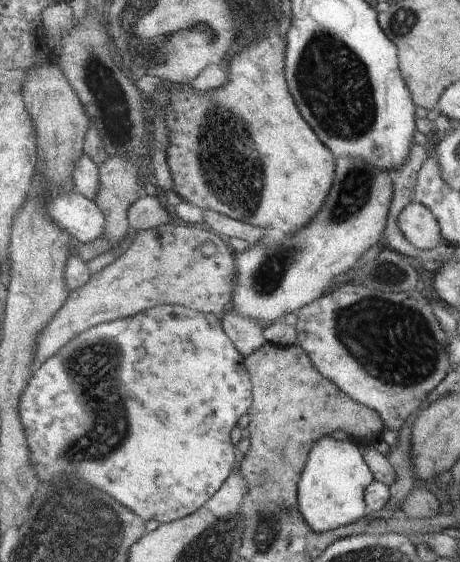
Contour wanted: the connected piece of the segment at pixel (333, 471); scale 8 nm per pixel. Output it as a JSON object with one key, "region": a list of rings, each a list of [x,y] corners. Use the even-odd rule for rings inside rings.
{"region":[[[331,435],[320,437],[308,453],[297,484],[298,506],[306,525],[310,525],[312,531],[321,533],[360,521],[366,516],[365,491],[373,481],[372,473],[354,440],[340,441]]]}

